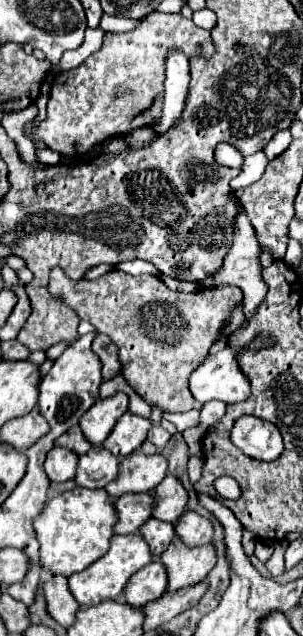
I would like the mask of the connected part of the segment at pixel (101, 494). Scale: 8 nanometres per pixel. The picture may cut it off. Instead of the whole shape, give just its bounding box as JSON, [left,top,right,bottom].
[32,486,116,578]

